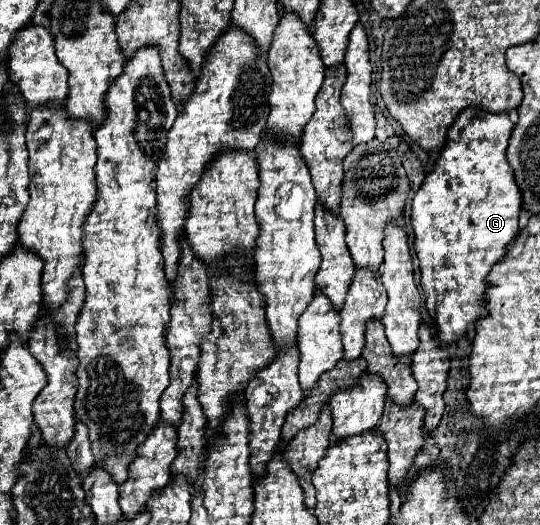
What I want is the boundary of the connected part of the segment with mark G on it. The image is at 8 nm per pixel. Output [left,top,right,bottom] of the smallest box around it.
[411,108,521,344]

